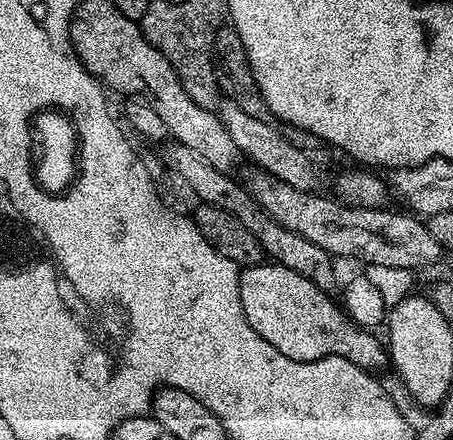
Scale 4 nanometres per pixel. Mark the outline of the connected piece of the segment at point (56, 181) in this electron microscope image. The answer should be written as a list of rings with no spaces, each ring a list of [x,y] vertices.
[[[49,105],[30,112],[21,124],[25,138],[26,168],[30,174],[29,182],[34,184],[40,194],[47,197],[65,197],[67,192],[75,189],[75,181],[85,172],[87,160],[87,154],[79,145],[81,127],[78,126],[74,110]]]

